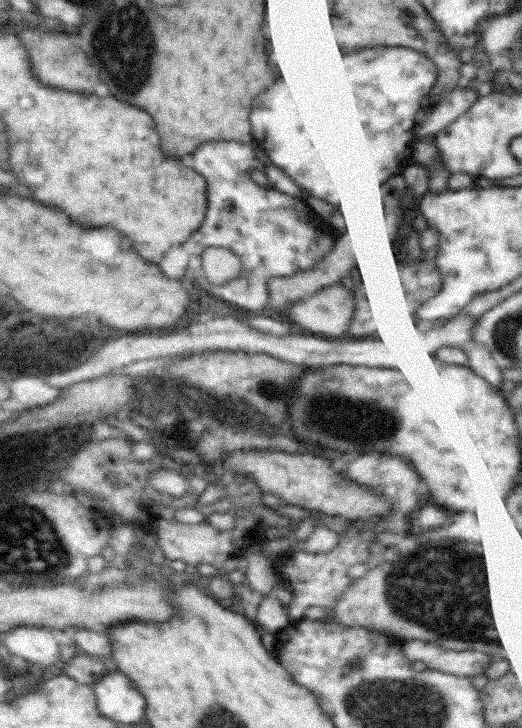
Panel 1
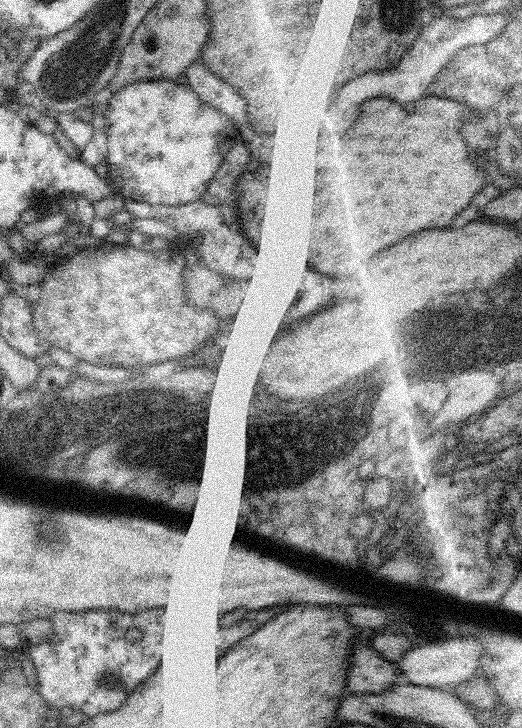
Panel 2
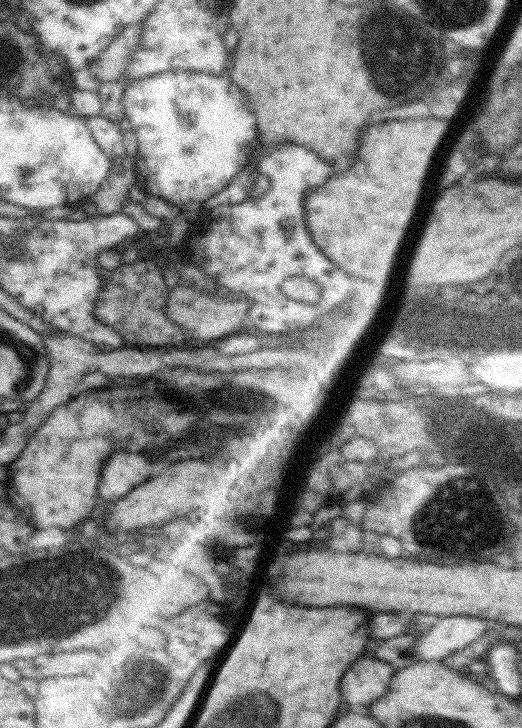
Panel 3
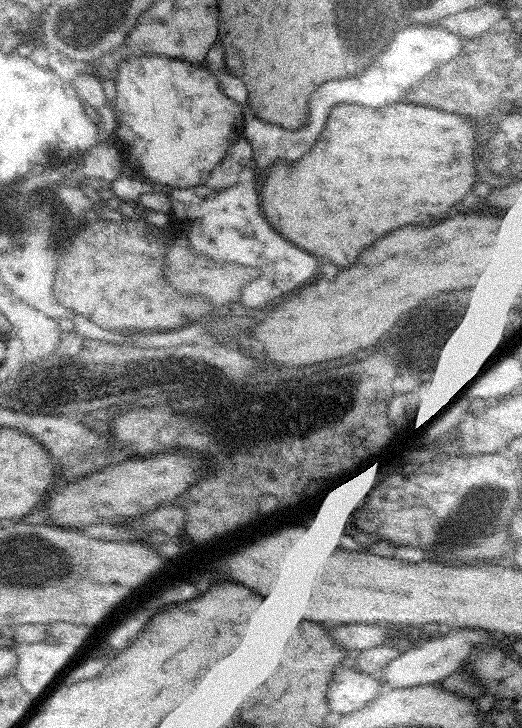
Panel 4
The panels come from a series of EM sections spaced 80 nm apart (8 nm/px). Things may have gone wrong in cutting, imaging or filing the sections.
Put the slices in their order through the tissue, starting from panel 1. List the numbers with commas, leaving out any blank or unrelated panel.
1, 3, 4, 2

